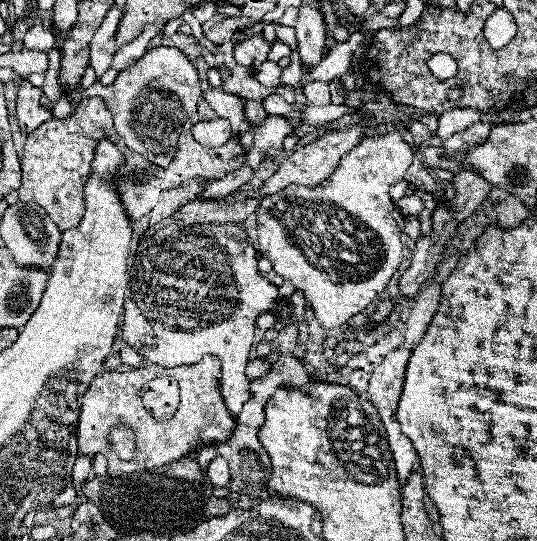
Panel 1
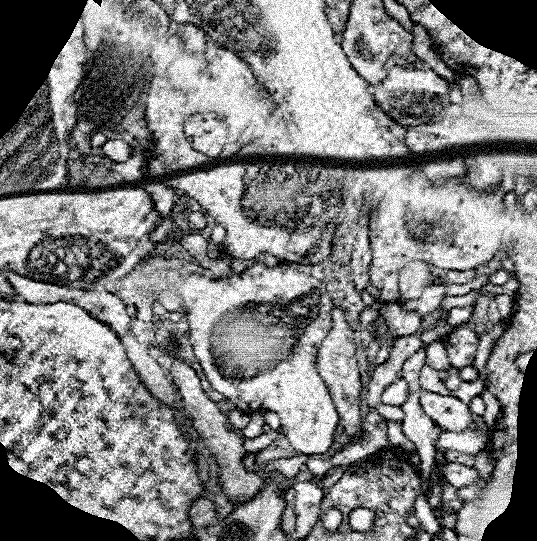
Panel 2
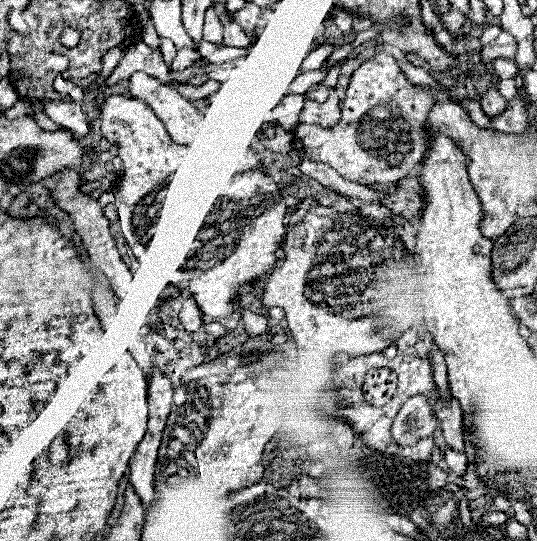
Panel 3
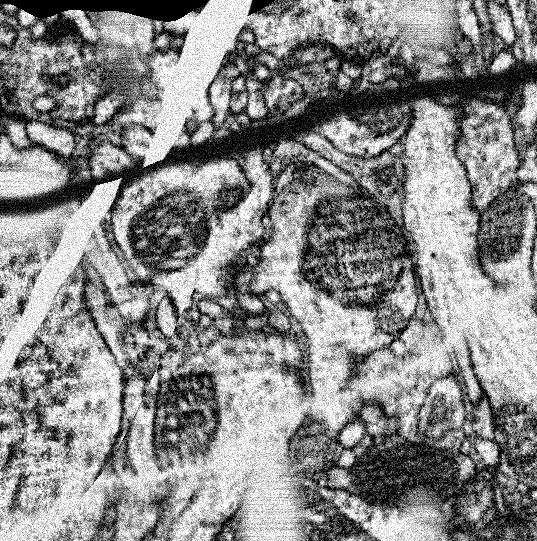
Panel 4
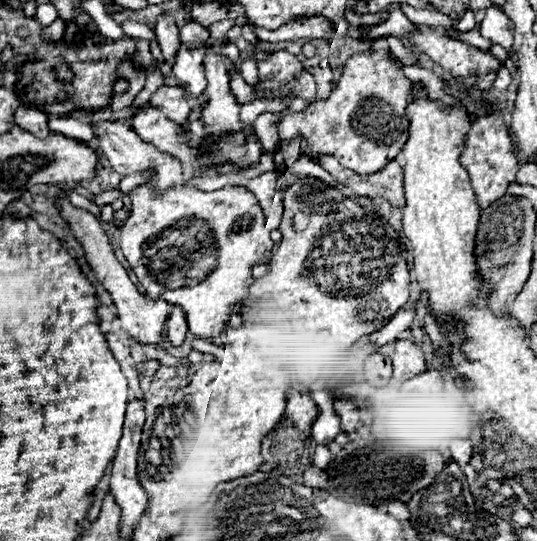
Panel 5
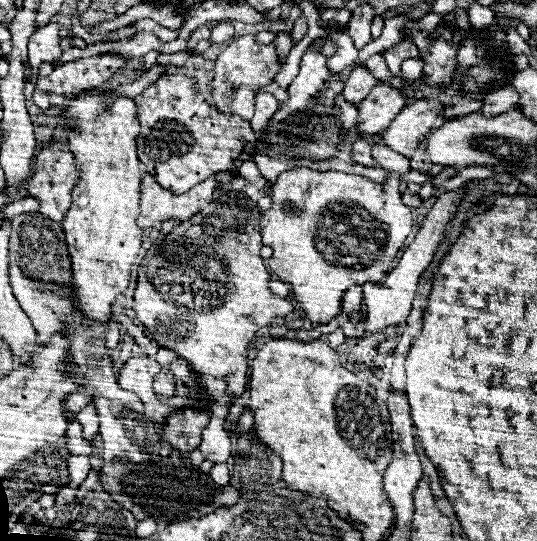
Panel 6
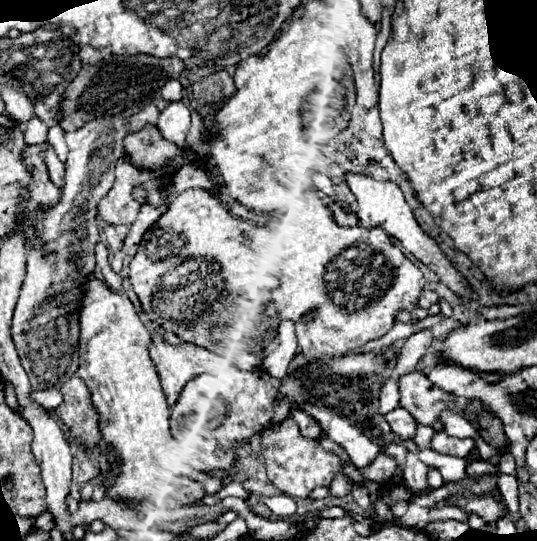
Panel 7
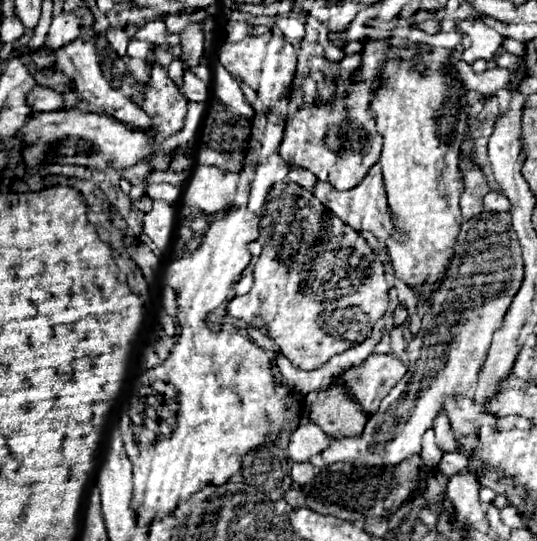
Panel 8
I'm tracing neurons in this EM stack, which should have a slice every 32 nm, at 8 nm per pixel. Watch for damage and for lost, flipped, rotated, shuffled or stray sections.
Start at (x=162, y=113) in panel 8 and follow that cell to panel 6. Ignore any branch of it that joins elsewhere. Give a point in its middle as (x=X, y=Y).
(x=376, y=111)

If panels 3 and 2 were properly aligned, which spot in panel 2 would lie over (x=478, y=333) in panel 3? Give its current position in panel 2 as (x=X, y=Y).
(x=316, y=82)

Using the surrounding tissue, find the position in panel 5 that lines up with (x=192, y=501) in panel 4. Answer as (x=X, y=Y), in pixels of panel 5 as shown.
(x=151, y=530)

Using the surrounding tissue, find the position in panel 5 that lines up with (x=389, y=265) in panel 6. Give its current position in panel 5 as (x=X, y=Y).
(x=141, y=283)

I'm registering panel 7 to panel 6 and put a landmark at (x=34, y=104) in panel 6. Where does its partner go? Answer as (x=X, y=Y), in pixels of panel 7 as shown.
(x=77, y=494)

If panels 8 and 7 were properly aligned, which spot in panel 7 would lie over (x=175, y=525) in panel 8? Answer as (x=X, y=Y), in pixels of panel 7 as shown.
(x=283, y=9)

